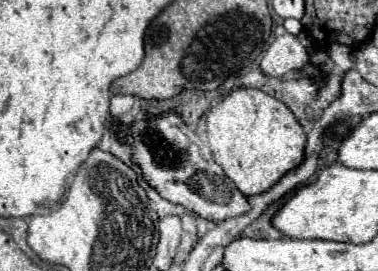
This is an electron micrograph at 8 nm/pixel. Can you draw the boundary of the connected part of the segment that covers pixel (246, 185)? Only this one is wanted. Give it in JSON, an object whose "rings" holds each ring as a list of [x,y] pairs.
{"rings":[[[236,89],[206,115],[208,139],[216,163],[250,197],[268,191],[304,161],[306,133],[294,113],[276,97],[258,89]]]}

